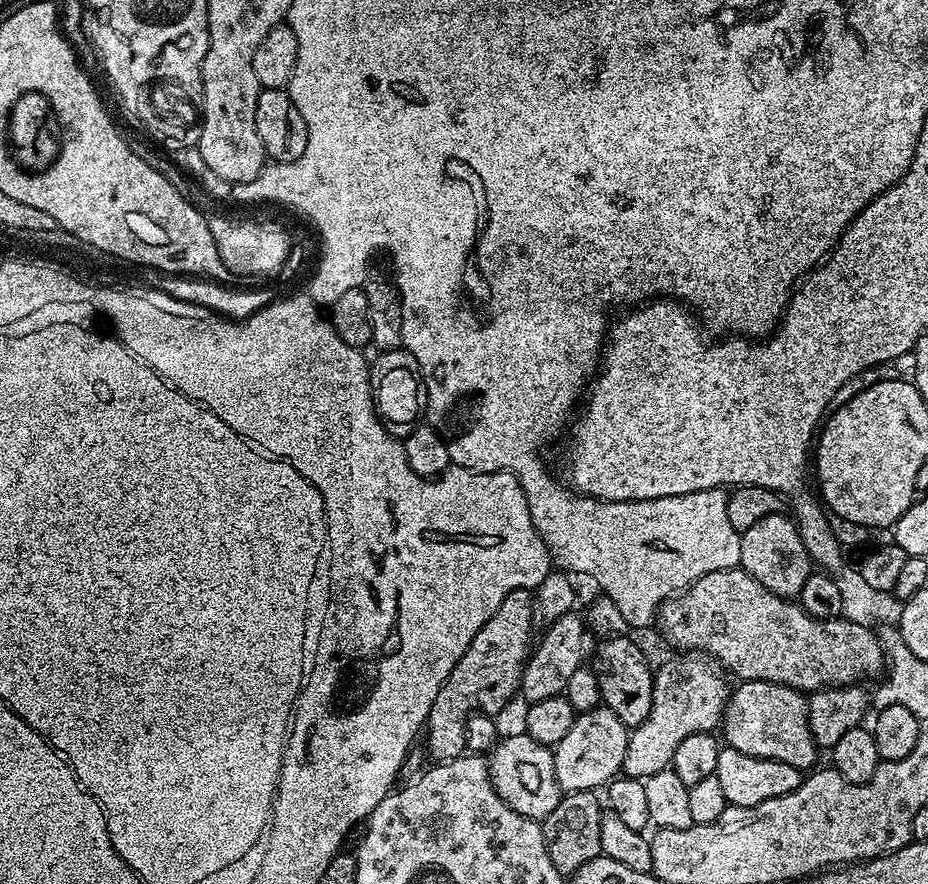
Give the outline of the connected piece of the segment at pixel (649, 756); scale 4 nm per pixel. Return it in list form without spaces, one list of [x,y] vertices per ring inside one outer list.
[[[676,654],[673,660],[665,662],[661,668],[657,667],[652,682],[652,709],[639,726],[631,729],[626,746],[626,758],[622,769],[625,777],[634,780],[644,780],[650,774],[658,774],[658,770],[671,765],[674,754],[690,734],[699,732],[715,733],[721,727],[724,718],[724,707],[728,704],[730,695],[729,677],[721,674],[722,669],[715,660],[704,654]]]

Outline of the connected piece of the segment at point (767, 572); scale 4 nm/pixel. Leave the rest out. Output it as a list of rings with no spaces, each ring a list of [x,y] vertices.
[[[787,515],[767,516],[750,530],[740,533],[740,555],[739,567],[749,572],[766,590],[785,598],[799,597],[802,586],[806,586],[806,578],[812,575],[814,565],[811,556],[806,554],[806,546],[802,546],[800,529],[796,527],[795,519]]]

